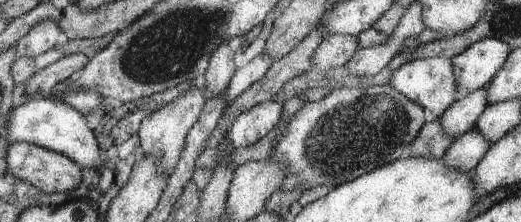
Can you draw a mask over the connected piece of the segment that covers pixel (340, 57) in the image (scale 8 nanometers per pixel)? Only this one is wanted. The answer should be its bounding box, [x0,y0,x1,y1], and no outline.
[312,34,358,72]

